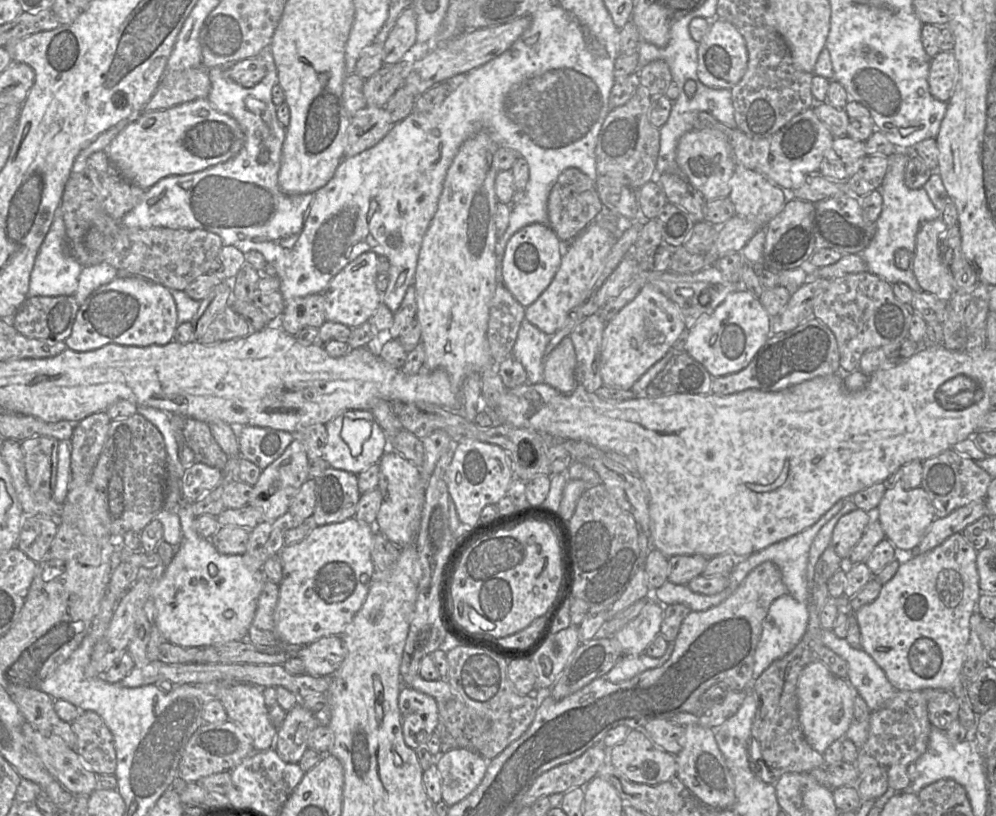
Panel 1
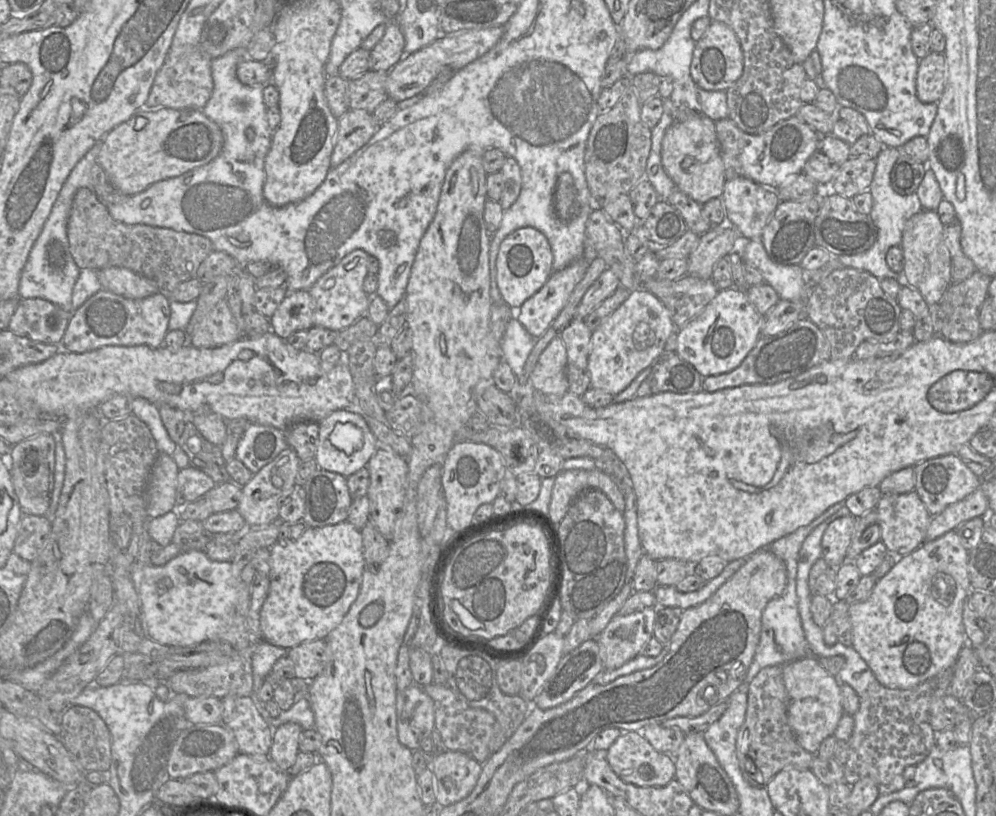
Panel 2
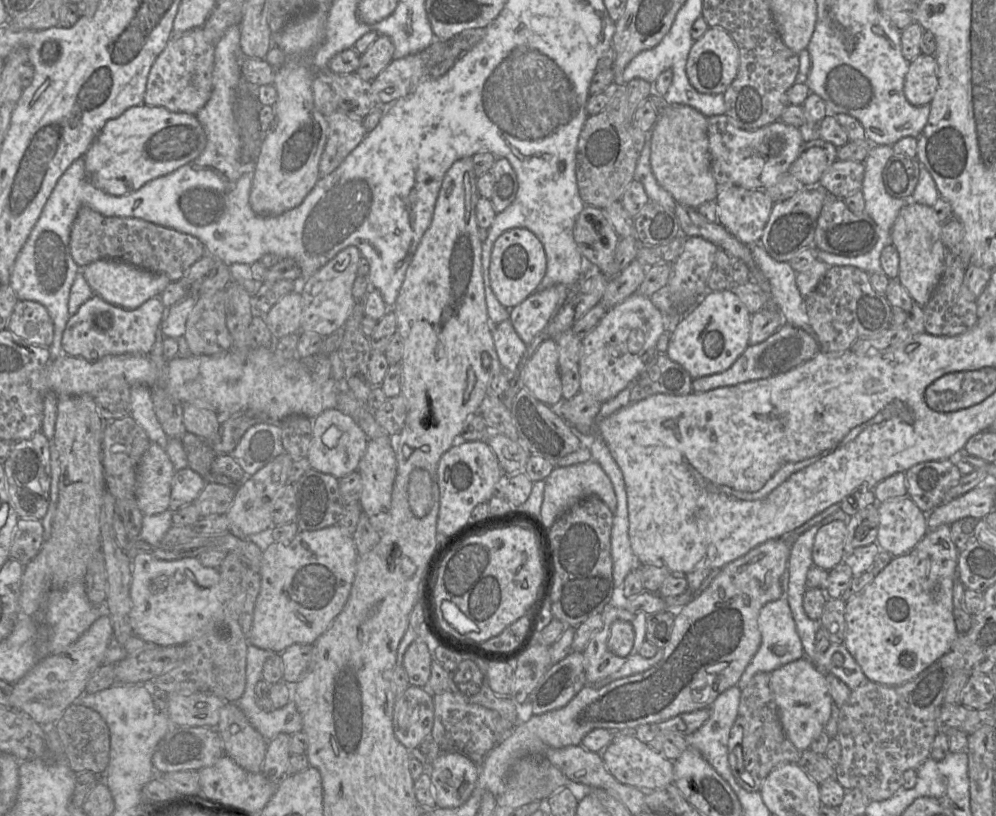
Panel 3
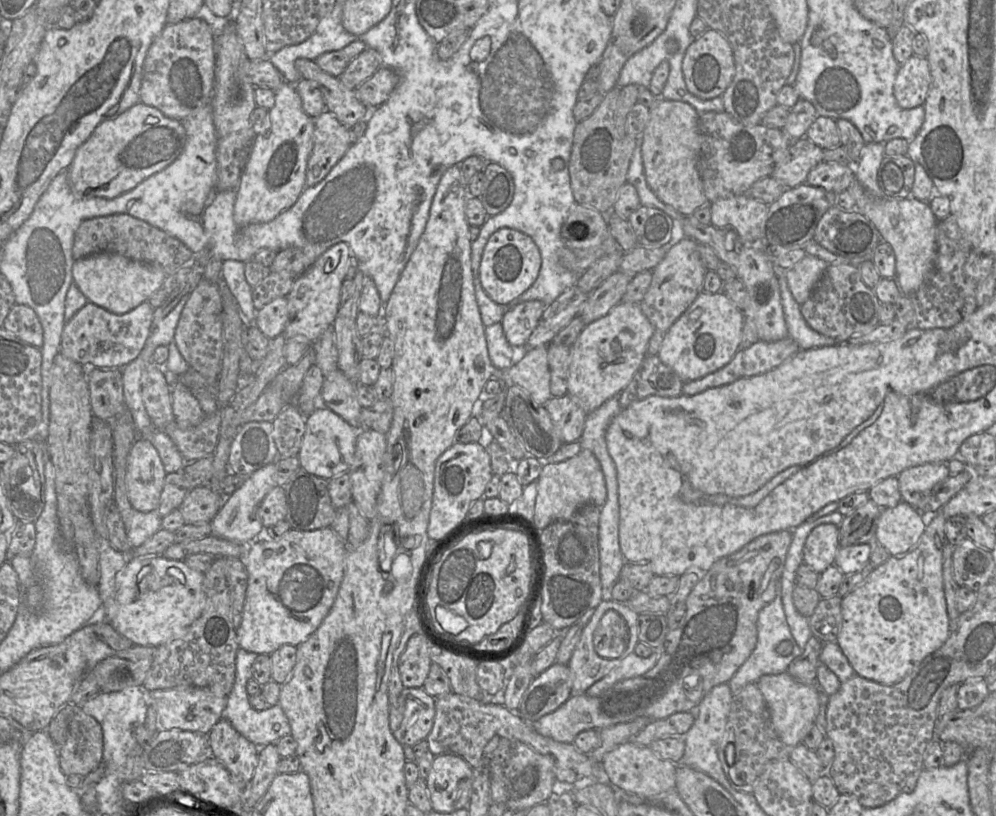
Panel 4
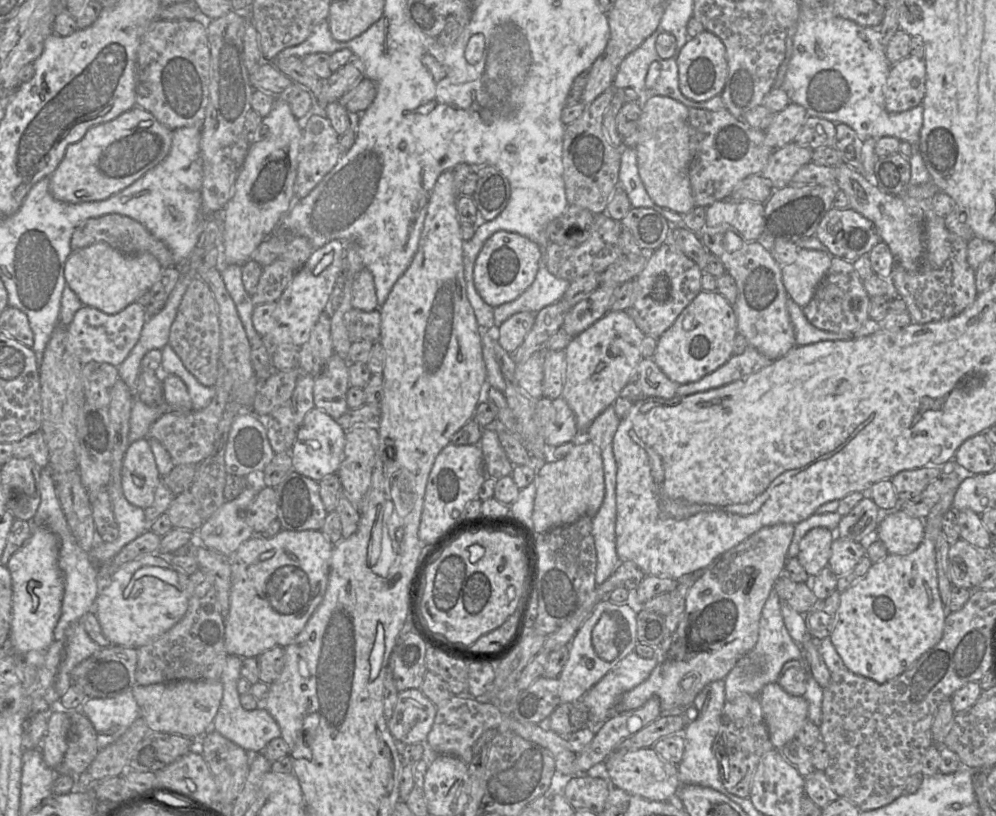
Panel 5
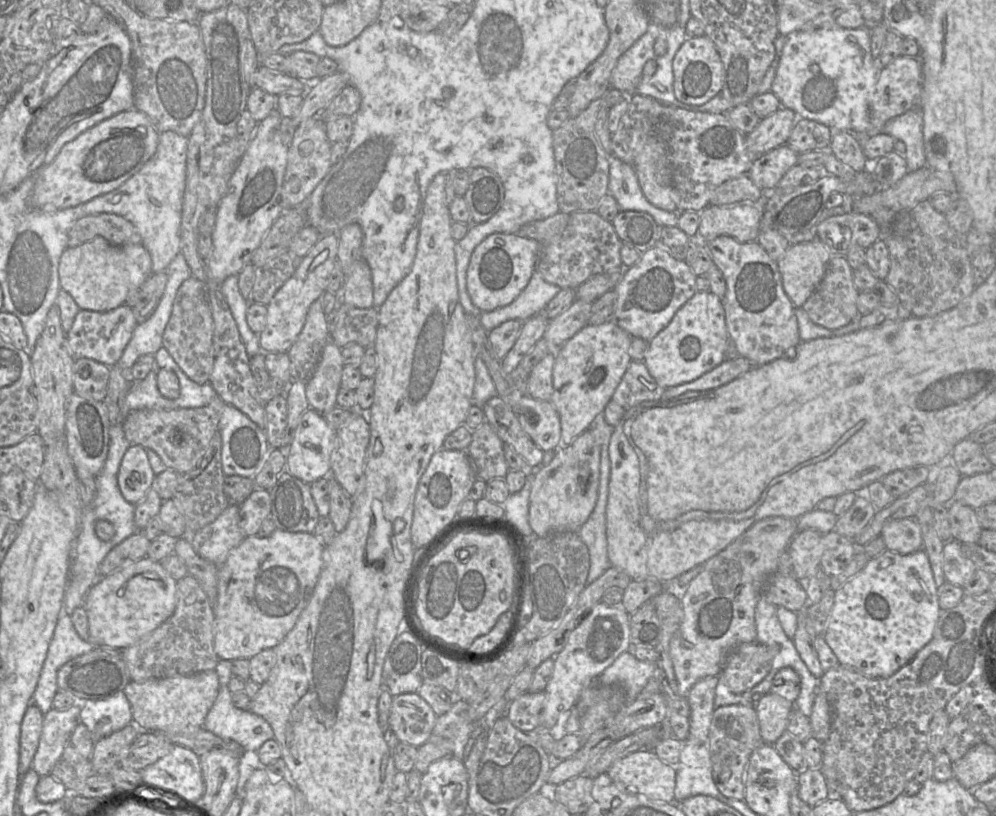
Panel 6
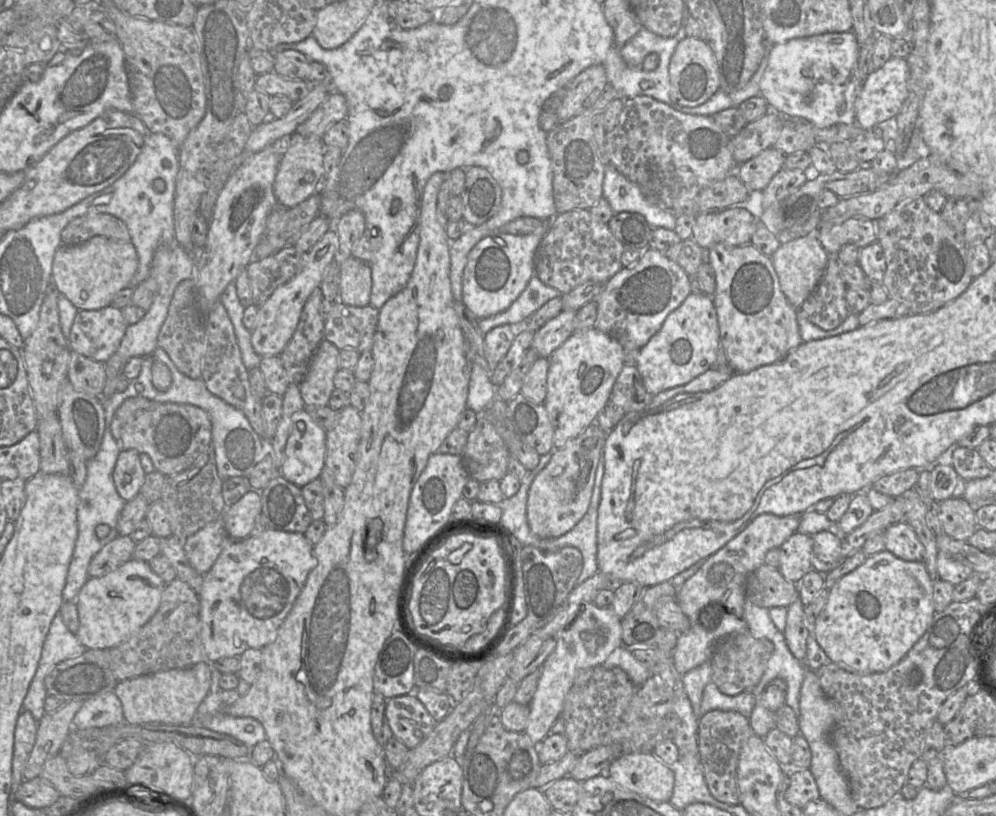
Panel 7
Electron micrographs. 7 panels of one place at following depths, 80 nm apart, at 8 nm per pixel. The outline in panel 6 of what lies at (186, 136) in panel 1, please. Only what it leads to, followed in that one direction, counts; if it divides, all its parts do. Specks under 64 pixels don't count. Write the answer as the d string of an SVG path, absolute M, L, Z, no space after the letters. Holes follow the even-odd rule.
M132 108L117 113L66 143L55 159L34 174L30 205L39 210L60 210L111 192L137 173L155 154L159 133L143 112Z

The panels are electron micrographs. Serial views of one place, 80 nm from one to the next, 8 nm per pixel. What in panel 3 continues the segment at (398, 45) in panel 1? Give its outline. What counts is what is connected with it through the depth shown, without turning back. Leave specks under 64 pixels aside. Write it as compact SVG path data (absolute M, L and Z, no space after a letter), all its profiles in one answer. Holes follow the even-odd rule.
M380 35L360 56L356 74L365 81L375 79L393 60L394 45L390 38Z

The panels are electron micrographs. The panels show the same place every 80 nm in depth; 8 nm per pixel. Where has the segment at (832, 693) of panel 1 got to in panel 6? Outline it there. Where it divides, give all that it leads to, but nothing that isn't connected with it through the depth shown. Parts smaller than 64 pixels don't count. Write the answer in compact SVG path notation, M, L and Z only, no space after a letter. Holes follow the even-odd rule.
M772 692L760 699L756 712L764 743L773 745L786 731L788 717L793 707L793 702Z

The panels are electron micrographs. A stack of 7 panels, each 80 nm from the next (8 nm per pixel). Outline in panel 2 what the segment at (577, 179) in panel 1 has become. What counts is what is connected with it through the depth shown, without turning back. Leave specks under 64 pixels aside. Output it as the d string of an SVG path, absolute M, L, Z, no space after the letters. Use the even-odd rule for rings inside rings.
M569 172L560 174L553 195L553 207L557 218L562 223L569 223L581 213L577 188Z

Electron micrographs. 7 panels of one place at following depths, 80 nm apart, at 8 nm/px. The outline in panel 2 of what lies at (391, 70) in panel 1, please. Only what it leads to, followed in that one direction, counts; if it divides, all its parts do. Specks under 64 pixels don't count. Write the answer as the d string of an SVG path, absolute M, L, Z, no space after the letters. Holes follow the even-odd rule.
M369 70L358 79L349 80L349 110L373 113L386 100L388 72Z

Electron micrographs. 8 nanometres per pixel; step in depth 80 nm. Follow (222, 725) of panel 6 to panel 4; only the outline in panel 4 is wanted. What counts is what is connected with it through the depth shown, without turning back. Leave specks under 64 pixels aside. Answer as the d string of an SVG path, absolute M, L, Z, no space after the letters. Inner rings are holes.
M239 649L236 654L236 674L233 688L227 696L227 704L222 718L227 719L233 728L256 746L276 743L280 738L291 735L291 727L287 716L278 704L265 710L257 711L251 707L246 691L246 683L252 678L252 665L258 654Z

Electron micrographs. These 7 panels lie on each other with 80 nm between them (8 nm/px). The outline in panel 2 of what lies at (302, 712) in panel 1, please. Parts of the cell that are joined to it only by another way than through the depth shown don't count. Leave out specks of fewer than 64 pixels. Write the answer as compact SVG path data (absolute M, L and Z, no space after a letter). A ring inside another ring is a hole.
M288 722L273 730L268 756L280 770L287 772L299 753L298 743L303 729L296 723Z

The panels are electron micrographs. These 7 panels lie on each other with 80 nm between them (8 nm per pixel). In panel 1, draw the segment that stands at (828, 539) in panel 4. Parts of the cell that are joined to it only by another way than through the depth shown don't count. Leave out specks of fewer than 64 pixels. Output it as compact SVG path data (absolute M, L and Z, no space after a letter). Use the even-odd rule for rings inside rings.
M861 509L839 519L834 527L830 545L841 559L848 560L851 550L861 539L870 520L870 515Z

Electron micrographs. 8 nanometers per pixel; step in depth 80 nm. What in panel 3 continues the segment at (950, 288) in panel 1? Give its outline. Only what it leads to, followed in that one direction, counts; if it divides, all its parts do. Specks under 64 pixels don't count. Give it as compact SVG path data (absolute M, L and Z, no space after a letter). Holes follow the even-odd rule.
M912 203L903 207L891 230L892 245L899 254L897 280L912 299L925 306L945 270L946 247L942 241L941 222L932 207Z

